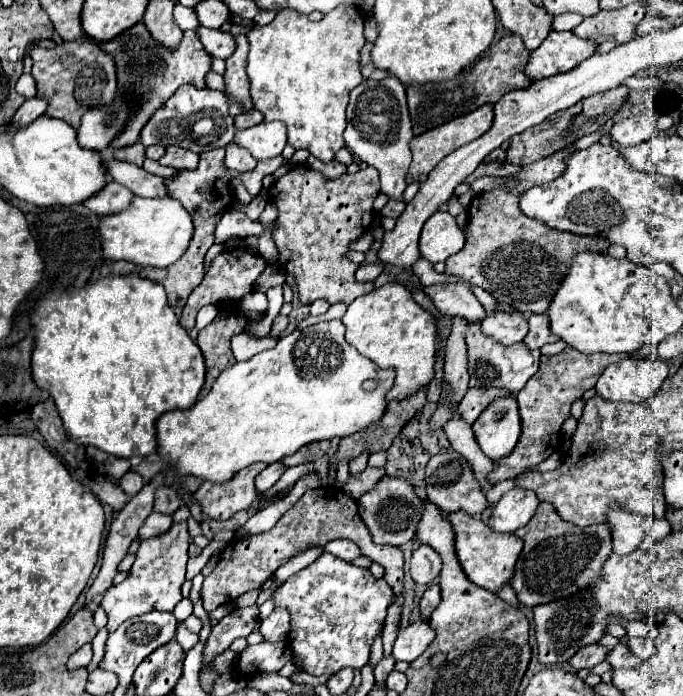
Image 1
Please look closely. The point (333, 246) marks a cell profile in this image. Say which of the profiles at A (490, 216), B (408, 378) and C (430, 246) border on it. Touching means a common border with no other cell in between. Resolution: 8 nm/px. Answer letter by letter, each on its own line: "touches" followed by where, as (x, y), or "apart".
A: apart
B: touches (360, 295)
C: apart

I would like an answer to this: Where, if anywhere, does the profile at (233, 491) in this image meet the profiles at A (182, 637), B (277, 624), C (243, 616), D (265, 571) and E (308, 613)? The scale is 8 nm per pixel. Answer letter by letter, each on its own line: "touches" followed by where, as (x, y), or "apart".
A: apart
B: apart
C: apart
D: apart
E: apart

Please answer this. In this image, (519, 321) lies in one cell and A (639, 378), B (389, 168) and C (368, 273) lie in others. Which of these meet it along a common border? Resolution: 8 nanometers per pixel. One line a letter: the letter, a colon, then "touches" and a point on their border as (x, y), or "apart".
A: apart
B: apart
C: apart

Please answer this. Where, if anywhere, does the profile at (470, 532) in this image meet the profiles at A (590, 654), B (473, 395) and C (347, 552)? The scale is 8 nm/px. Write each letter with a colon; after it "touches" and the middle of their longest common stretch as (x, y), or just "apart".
A: apart
B: apart
C: apart

